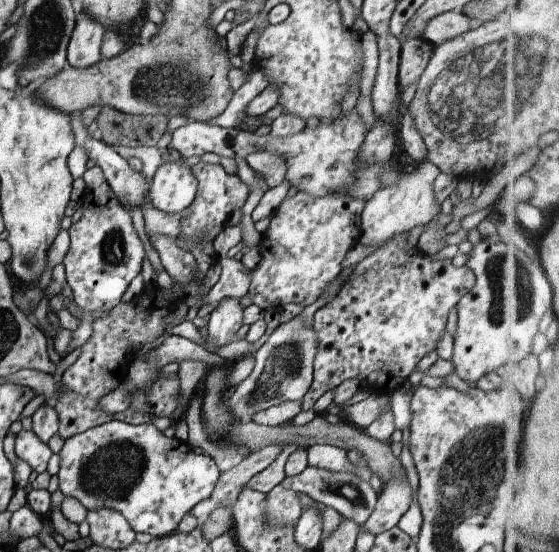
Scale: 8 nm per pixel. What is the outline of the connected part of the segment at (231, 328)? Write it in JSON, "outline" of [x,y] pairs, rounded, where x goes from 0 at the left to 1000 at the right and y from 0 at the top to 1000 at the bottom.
{"outline":[[[417,540],[397,542],[385,556],[376,567],[370,589],[374,605],[370,620],[394,629],[413,620],[431,596],[438,558],[426,542]]]}

